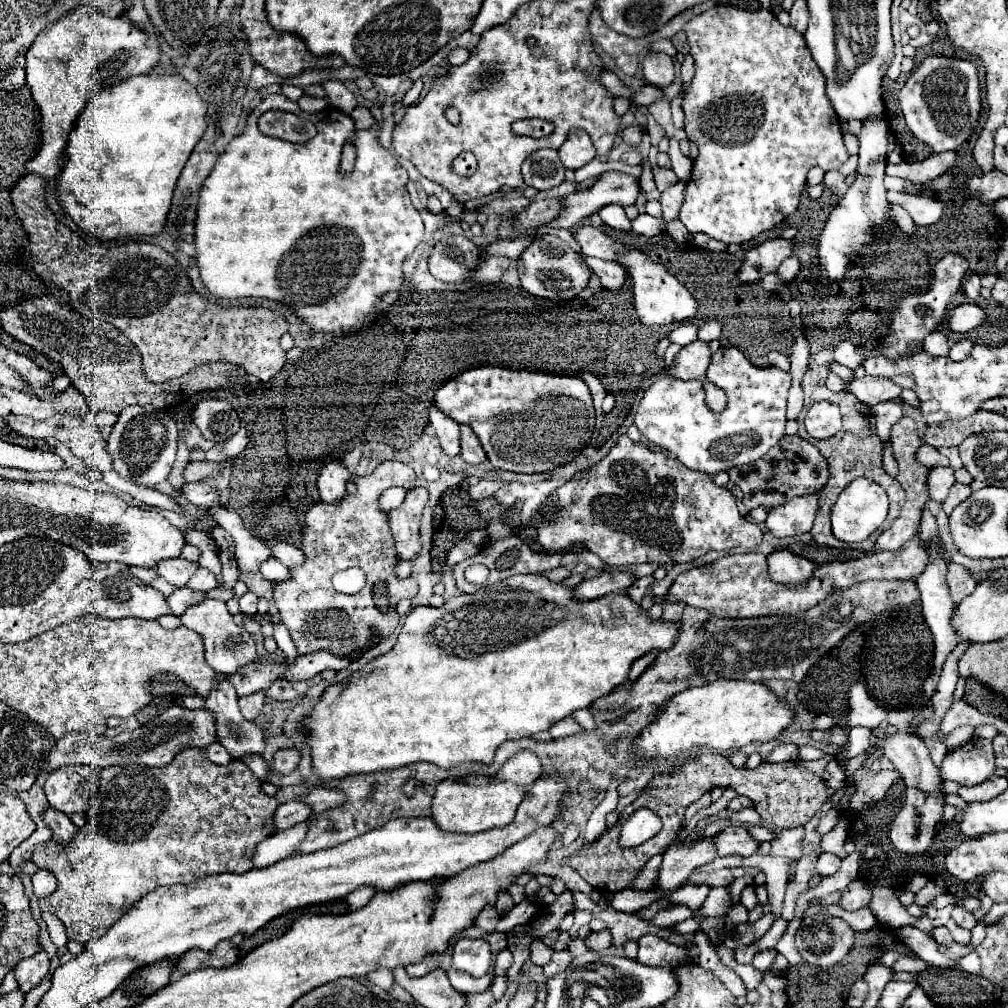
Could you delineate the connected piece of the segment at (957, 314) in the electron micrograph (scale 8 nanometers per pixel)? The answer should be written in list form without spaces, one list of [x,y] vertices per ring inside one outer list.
[[[965,303],[965,305],[959,305],[951,311],[951,317],[949,317],[949,329],[957,333],[969,333],[973,331],[975,327],[983,325],[987,319],[987,313],[985,313],[985,307],[981,305],[973,305],[973,303]]]

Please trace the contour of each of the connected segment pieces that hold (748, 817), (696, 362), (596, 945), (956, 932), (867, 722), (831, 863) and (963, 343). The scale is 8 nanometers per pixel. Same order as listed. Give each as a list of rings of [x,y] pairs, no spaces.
[[[745,809],[745,811],[741,811],[741,813],[723,811],[723,813],[719,813],[719,817],[731,817],[735,823],[751,823],[751,825],[759,825],[759,823],[763,823],[761,815],[759,815],[757,811],[753,811],[753,809]]]
[[[693,341],[681,349],[681,353],[667,367],[667,373],[669,373],[669,377],[681,379],[681,381],[703,379],[709,361],[711,361],[711,353],[709,353],[707,343]]]
[[[603,929],[599,933],[589,933],[583,941],[585,941],[585,945],[587,945],[589,951],[601,953],[603,949],[607,949],[611,945],[611,933],[607,929]]]
[[[949,921],[947,927],[951,929],[951,935],[953,935],[953,939],[955,939],[957,943],[969,943],[969,941],[971,941],[971,931],[957,927],[955,921]]]
[[[861,683],[849,689],[849,705],[847,705],[847,727],[863,725],[869,729],[879,727],[879,723],[887,717],[887,711],[881,709],[865,691]]]
[[[821,853],[819,859],[817,859],[817,873],[821,877],[833,875],[839,867],[841,867],[841,859],[837,855],[833,855],[833,853]]]
[[[961,339],[961,341],[957,341],[957,343],[951,347],[949,357],[951,357],[953,361],[963,361],[965,357],[969,357],[969,351],[973,351],[973,347],[975,347],[973,341],[969,341],[969,339]]]

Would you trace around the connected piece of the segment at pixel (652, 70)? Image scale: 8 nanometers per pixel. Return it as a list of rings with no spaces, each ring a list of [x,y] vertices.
[[[649,53],[643,61],[645,81],[653,87],[669,87],[675,79],[675,65],[667,53]]]

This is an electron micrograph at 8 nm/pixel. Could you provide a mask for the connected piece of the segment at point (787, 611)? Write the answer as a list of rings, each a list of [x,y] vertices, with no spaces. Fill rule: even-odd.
[[[917,537],[907,541],[897,551],[883,551],[865,555],[851,561],[827,563],[815,569],[813,577],[805,585],[779,585],[773,583],[767,575],[767,561],[763,553],[747,553],[747,555],[727,555],[709,565],[695,567],[691,571],[681,573],[673,585],[669,587],[665,601],[667,603],[685,603],[697,609],[707,609],[715,617],[727,619],[745,619],[745,617],[767,617],[767,615],[791,615],[813,605],[821,603],[825,597],[847,589],[859,581],[867,579],[915,579],[927,565],[927,553],[919,545]]]

